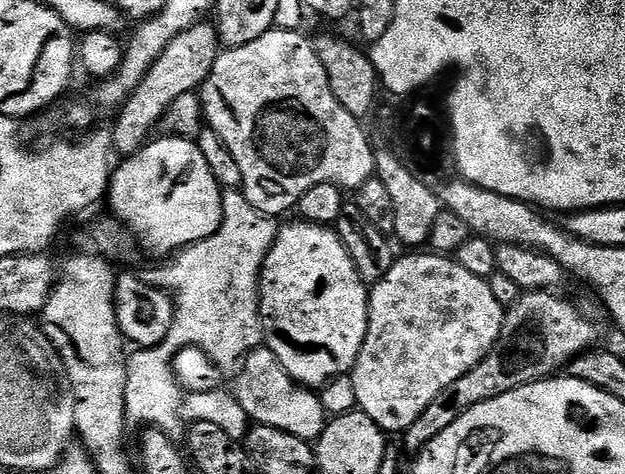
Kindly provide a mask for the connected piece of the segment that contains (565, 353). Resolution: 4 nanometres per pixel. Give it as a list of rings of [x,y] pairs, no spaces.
[[[551,290],[523,292],[519,301],[506,309],[494,350],[480,364],[473,366],[465,378],[457,378],[453,386],[445,386],[445,390],[425,406],[421,418],[402,433],[401,440],[411,454],[422,452],[425,445],[437,438],[437,434],[449,430],[449,426],[453,426],[453,422],[473,406],[489,402],[501,394],[509,394],[521,386],[554,377],[568,367],[568,361],[596,347],[598,326],[565,297],[555,295],[559,294]]]

